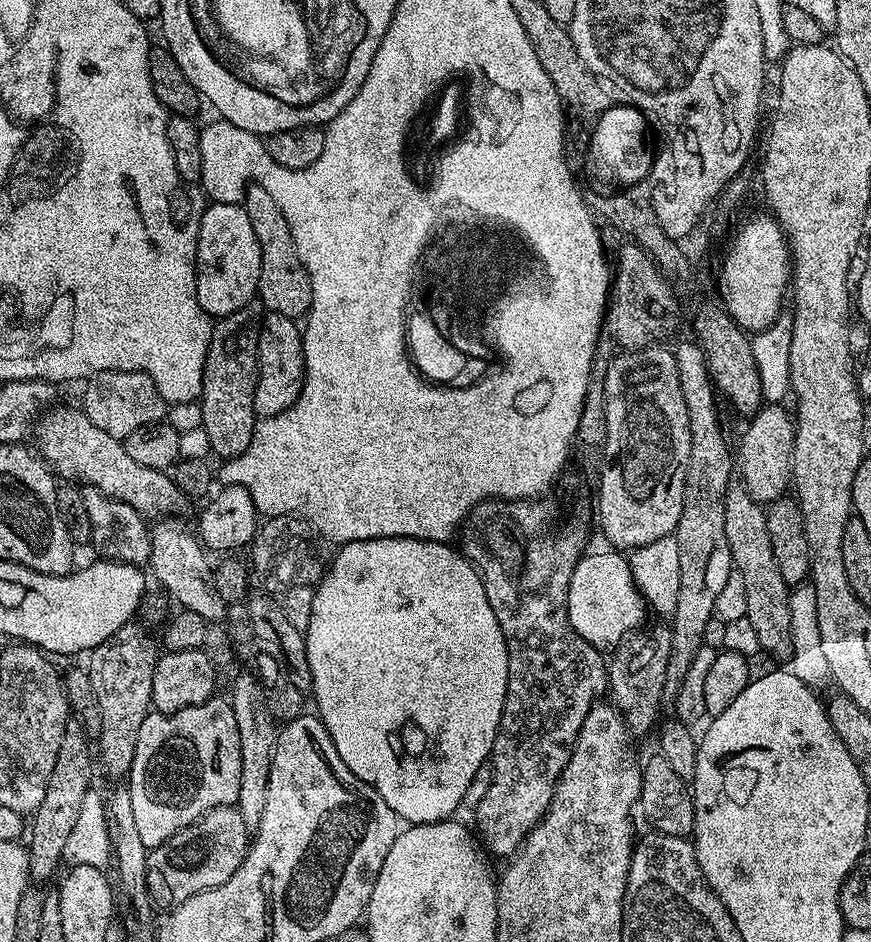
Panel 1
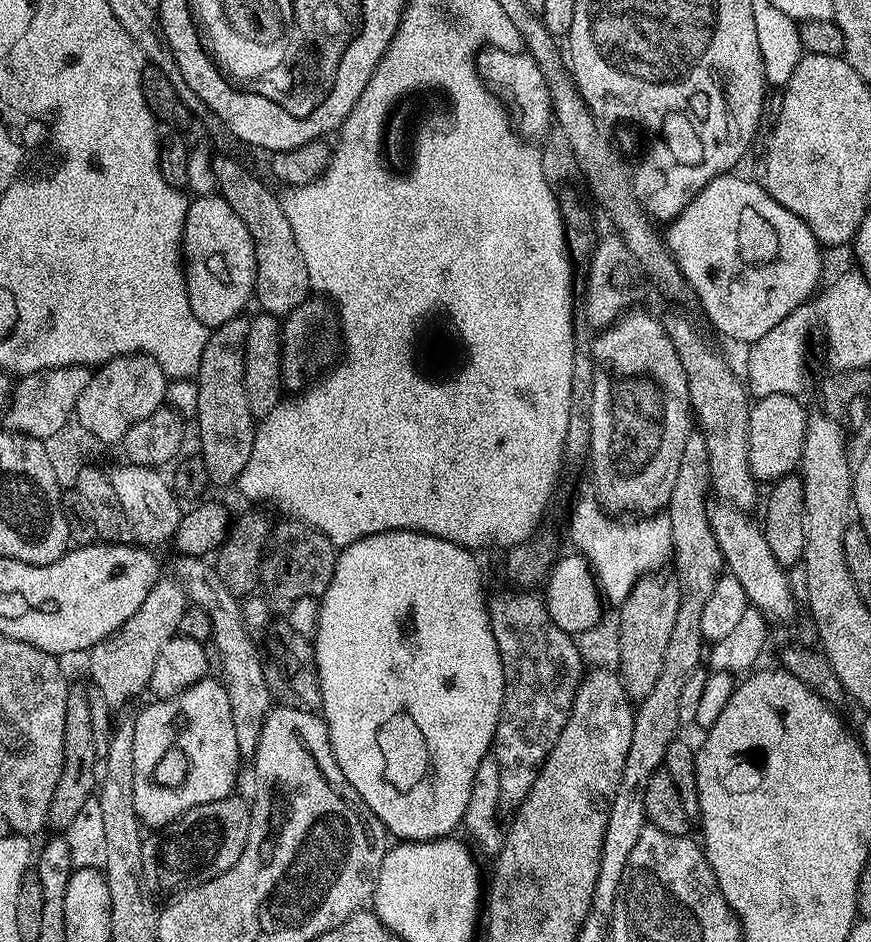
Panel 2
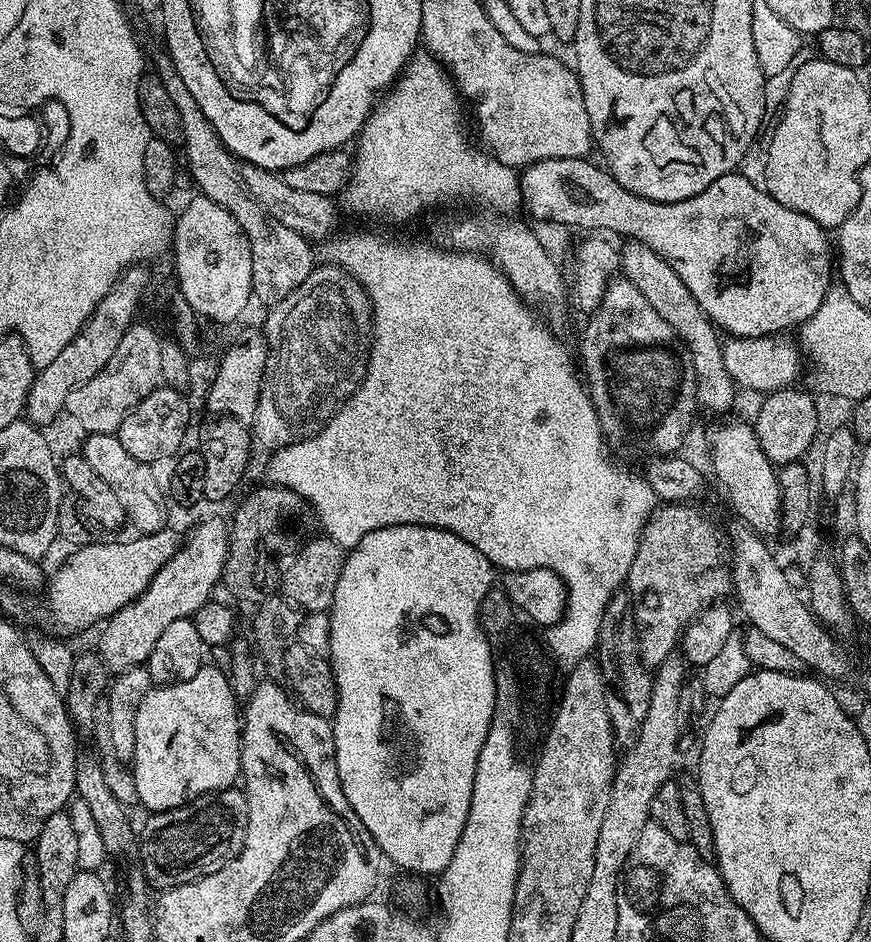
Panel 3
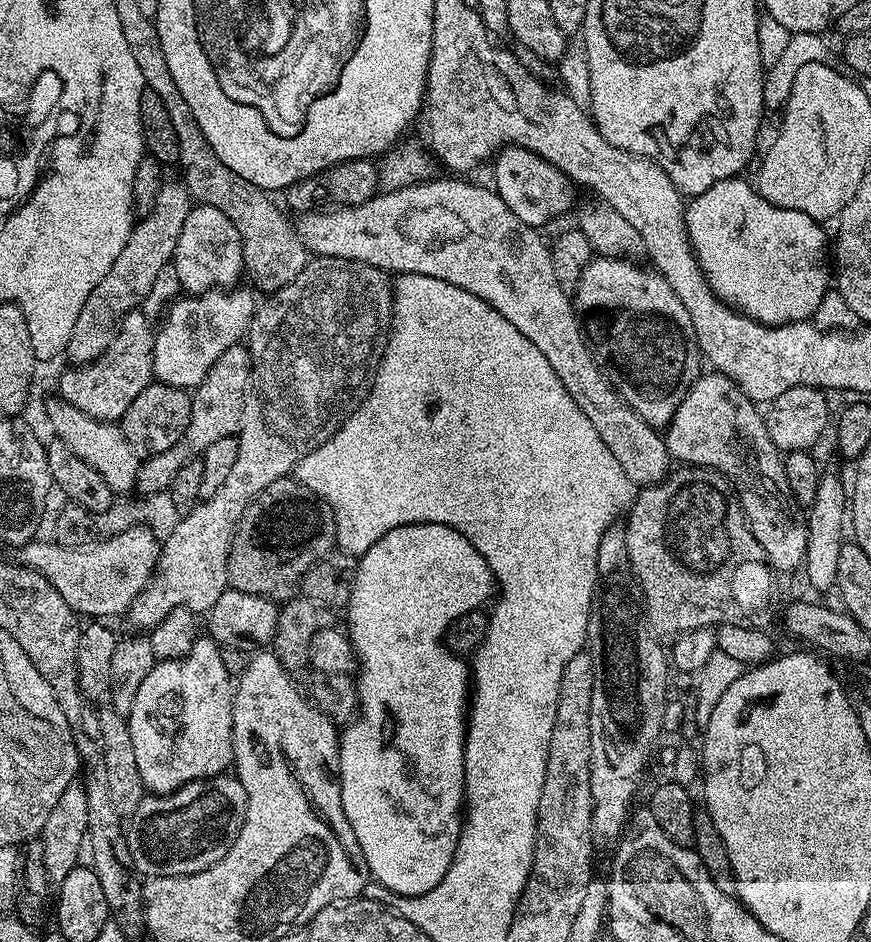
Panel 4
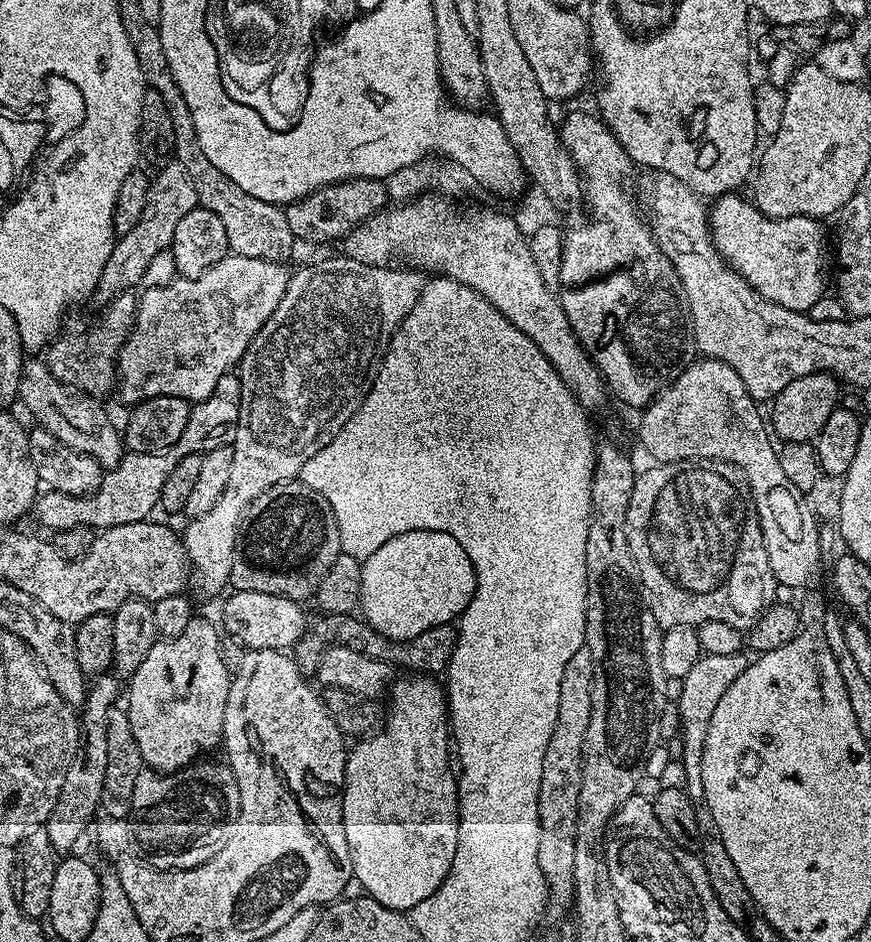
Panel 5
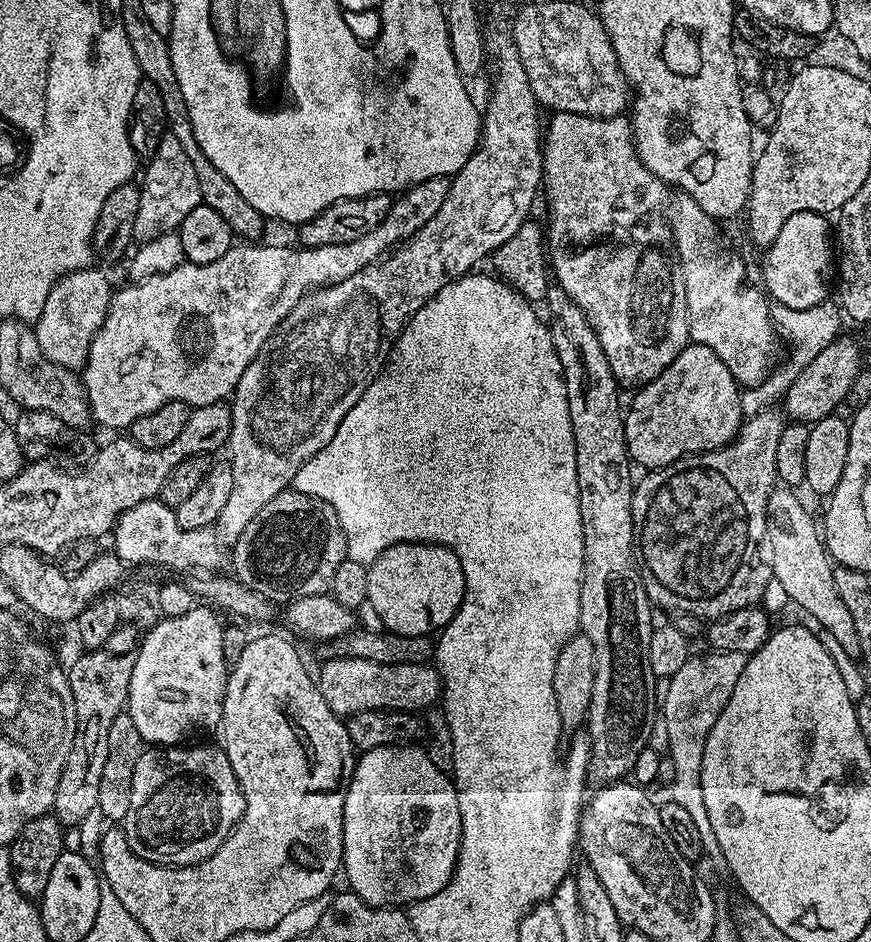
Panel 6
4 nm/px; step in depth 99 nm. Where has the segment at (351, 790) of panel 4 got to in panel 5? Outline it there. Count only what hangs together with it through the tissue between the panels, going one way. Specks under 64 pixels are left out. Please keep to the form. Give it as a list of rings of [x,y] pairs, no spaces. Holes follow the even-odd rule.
[[[410,530],[390,538],[360,565],[360,607],[363,619],[378,634],[404,641],[420,630],[451,624],[466,610],[476,589],[474,566],[454,538],[438,530]],[[416,674],[405,684],[400,684],[396,692],[389,691],[388,708],[386,704],[386,722],[381,723],[375,732],[363,737],[359,742],[351,745],[344,771],[344,825],[346,826],[346,842],[350,846],[350,858],[352,859],[352,875],[362,882],[365,893],[374,898],[382,906],[386,906],[395,912],[411,913],[418,902],[430,898],[438,886],[450,874],[450,866],[454,862],[454,850],[458,850],[458,822],[460,821],[460,793],[458,791],[458,776],[454,771],[454,764],[448,761],[450,756],[450,725],[448,723],[448,697],[445,689],[436,684],[428,684],[429,677],[424,674]]]

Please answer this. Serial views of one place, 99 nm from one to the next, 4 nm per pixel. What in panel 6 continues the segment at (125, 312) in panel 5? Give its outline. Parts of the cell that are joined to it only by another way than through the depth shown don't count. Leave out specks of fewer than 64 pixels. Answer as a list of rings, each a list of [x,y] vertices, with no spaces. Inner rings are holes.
[[[89,266],[66,274],[54,282],[50,294],[46,294],[46,304],[42,306],[42,314],[34,322],[34,331],[38,338],[38,346],[42,346],[42,354],[63,368],[83,369],[88,361],[88,351],[96,331],[104,325],[108,317],[108,309],[112,307],[114,287],[96,269]]]

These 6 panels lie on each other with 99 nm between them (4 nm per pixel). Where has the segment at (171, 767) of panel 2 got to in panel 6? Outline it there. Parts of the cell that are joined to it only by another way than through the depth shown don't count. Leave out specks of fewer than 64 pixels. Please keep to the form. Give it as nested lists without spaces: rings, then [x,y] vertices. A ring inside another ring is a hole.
[[[197,606],[186,614],[165,616],[143,633],[136,649],[134,674],[130,674],[126,711],[134,718],[134,727],[142,734],[145,745],[176,746],[183,736],[199,728],[215,729],[219,725],[230,664],[224,661],[224,628],[215,615],[220,617],[211,607]]]

